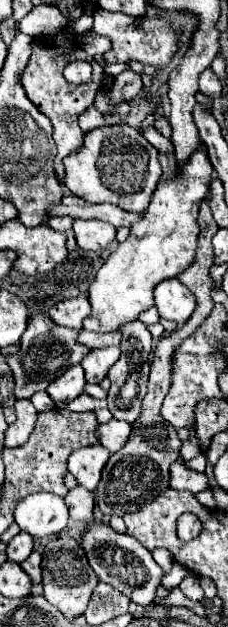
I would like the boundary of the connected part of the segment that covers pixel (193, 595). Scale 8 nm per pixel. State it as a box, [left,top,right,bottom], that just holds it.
[181,577,205,601]

